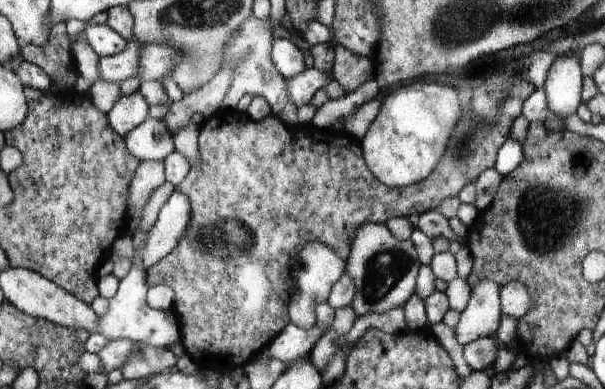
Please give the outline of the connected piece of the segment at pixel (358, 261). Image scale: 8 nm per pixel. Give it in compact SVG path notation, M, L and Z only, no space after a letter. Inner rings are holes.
M365 223L350 245L346 271L353 277L356 293L350 304L357 316L382 313L404 306L416 292L416 278L422 268L412 240L395 238L385 223Z

